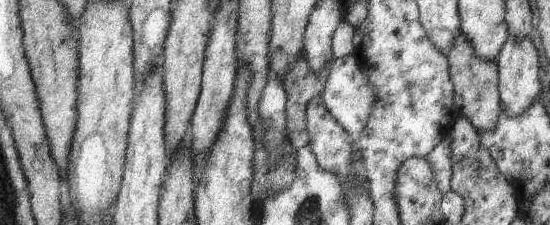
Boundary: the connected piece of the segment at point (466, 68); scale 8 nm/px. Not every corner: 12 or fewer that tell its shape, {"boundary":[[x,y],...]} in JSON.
{"boundary":[[464,35],[443,50],[452,101],[477,133],[501,112],[496,63]]}

